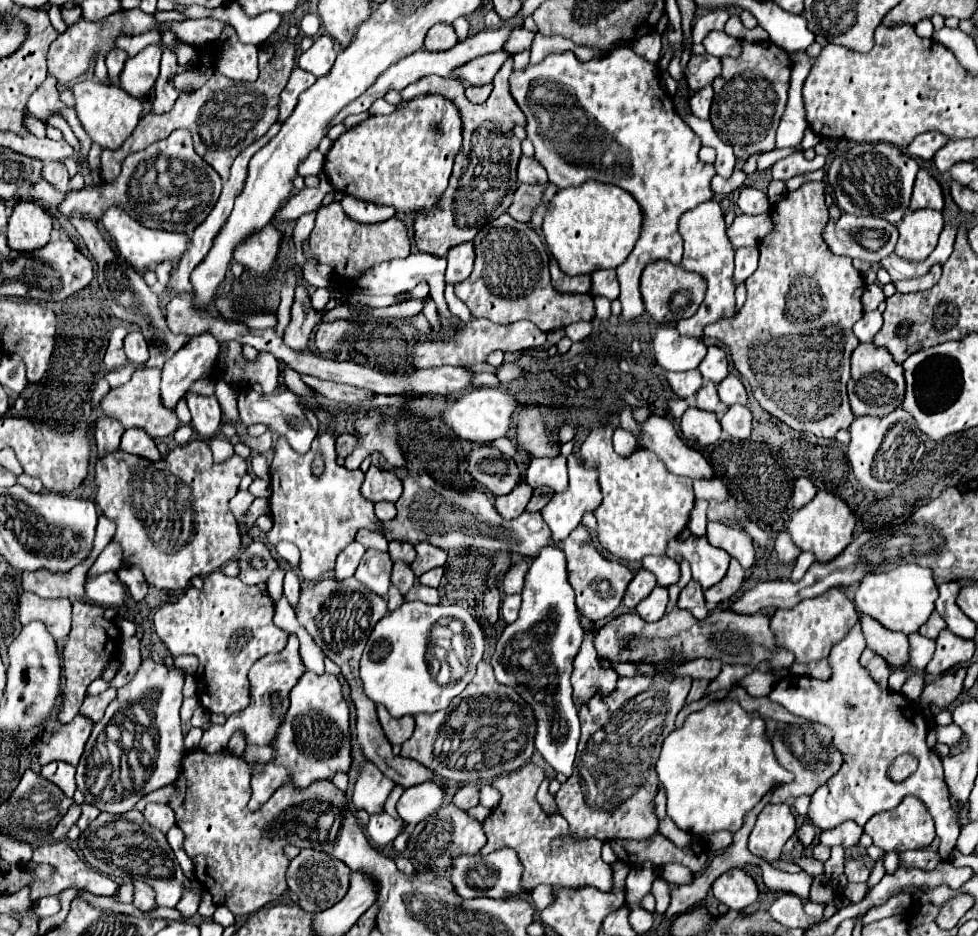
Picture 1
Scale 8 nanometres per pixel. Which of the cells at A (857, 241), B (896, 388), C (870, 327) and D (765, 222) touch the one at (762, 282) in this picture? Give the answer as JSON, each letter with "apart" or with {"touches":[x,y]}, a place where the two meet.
{"A":{"touches":[829,245]},"B":{"touches":[849,380]},"C":{"touches":[853,327]},"D":{"touches":[773,227]}}

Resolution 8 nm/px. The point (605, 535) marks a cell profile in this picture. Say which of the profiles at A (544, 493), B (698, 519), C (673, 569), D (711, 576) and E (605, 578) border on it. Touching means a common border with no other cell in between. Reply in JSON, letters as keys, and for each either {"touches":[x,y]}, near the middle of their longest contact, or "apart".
{"A":"apart","B":{"touches":[691,513]},"C":{"touches":[652,554]},"D":{"touches":[668,544]},"E":{"touches":[607,555]}}

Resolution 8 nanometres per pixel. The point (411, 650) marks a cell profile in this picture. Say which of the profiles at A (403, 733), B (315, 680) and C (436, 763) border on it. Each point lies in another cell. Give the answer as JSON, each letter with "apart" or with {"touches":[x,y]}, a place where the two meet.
{"A":{"touches":[391,714]},"B":"apart","C":{"touches":[454,696]}}

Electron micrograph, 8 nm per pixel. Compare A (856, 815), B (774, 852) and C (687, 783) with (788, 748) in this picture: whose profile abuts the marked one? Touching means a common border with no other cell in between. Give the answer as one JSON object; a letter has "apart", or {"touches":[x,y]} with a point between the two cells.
{"A":{"touches":[819,724]},"B":{"touches":[777,802]},"C":{"touches":[770,743]}}

